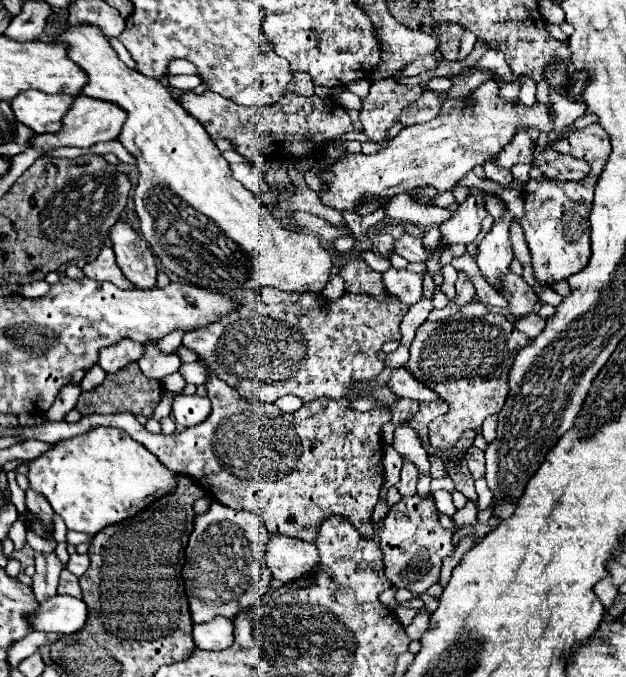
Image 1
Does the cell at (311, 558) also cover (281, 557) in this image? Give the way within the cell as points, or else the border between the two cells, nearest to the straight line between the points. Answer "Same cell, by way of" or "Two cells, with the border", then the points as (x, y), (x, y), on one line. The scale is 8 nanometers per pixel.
Same cell, by way of (296, 557)

